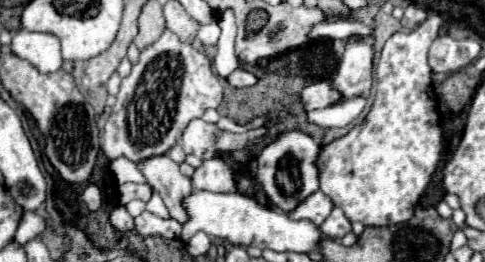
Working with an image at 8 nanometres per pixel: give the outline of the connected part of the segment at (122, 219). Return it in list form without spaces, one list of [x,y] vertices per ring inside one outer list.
[[[116,206],[116,208],[112,210],[110,222],[112,222],[112,226],[116,228],[116,232],[120,232],[120,234],[124,234],[124,232],[128,232],[128,230],[134,230],[134,220],[132,220],[132,216],[126,212],[126,208],[122,208],[122,206]]]

